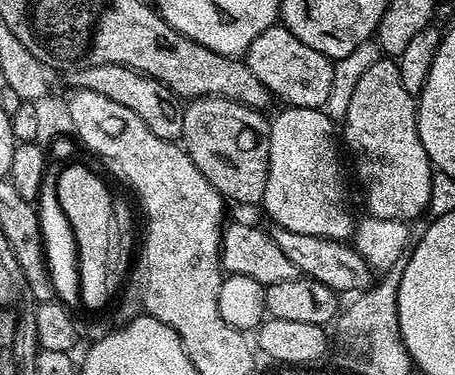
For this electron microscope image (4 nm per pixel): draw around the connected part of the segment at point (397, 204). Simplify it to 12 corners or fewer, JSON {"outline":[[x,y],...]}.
{"outline":[[393,59],[356,82],[340,132],[369,215],[427,211],[435,169]]}

